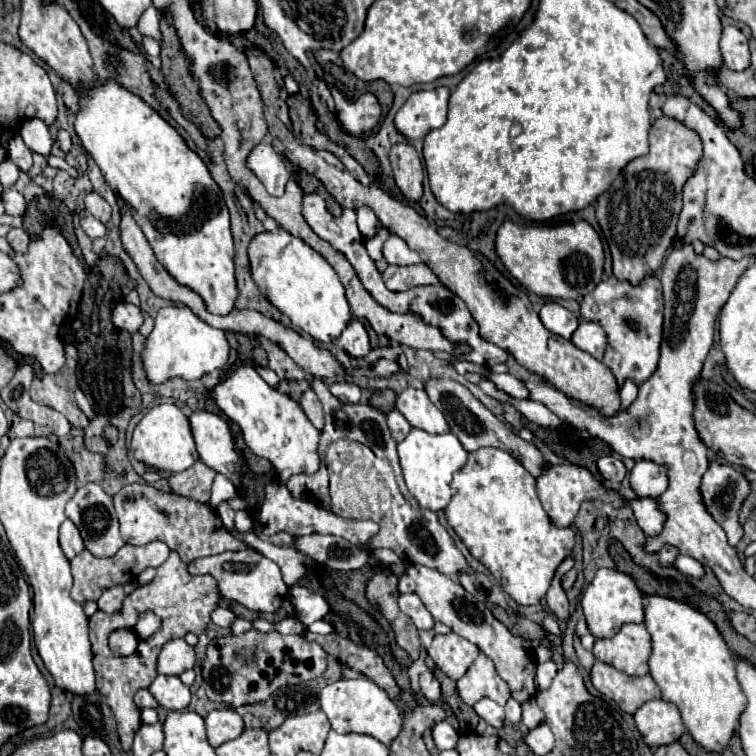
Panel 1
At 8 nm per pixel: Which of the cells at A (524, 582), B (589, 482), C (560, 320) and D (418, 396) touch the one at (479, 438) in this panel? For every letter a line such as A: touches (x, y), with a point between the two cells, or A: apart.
A: touches (508, 453)
B: touches (542, 473)
C: apart
D: touches (436, 407)

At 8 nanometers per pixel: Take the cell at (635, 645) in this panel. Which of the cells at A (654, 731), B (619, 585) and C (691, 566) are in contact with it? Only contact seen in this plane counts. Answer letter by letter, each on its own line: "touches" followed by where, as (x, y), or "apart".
A: apart
B: touches (619, 629)
C: apart

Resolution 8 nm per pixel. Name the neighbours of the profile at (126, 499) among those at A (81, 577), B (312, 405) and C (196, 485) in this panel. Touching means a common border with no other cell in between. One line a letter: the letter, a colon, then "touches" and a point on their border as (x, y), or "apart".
A: touches (148, 543)
B: apart
C: touches (188, 497)

